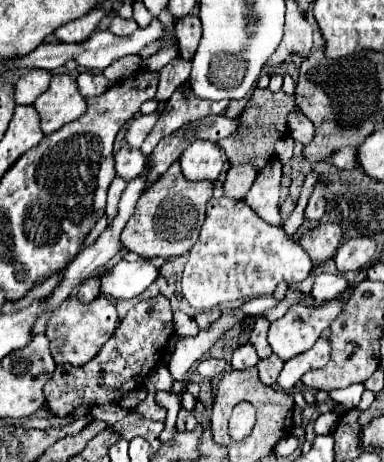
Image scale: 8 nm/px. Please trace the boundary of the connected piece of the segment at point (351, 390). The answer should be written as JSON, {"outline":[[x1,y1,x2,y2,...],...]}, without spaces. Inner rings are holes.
{"outline":[[352,384,352,386,348,386,348,388,332,390,332,392,330,392,330,398,332,398,336,404,342,404,344,408,352,410,352,408,358,406,362,392,364,392,364,386,362,386,362,384]]}

